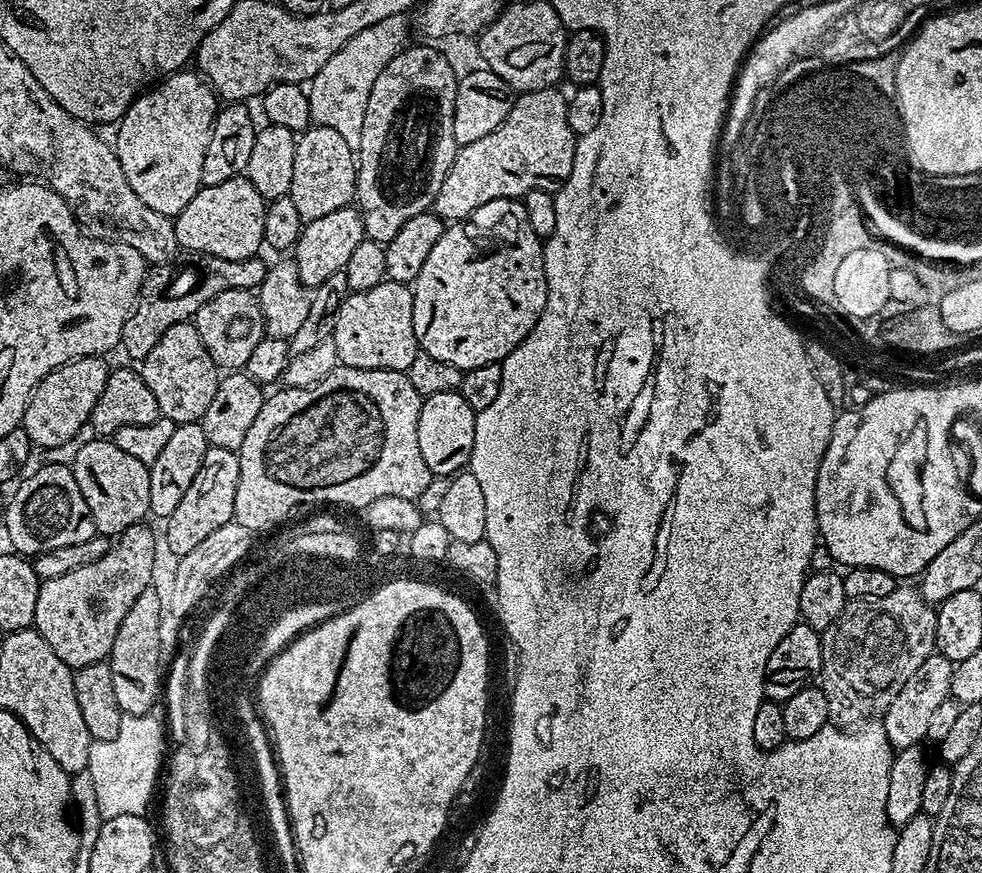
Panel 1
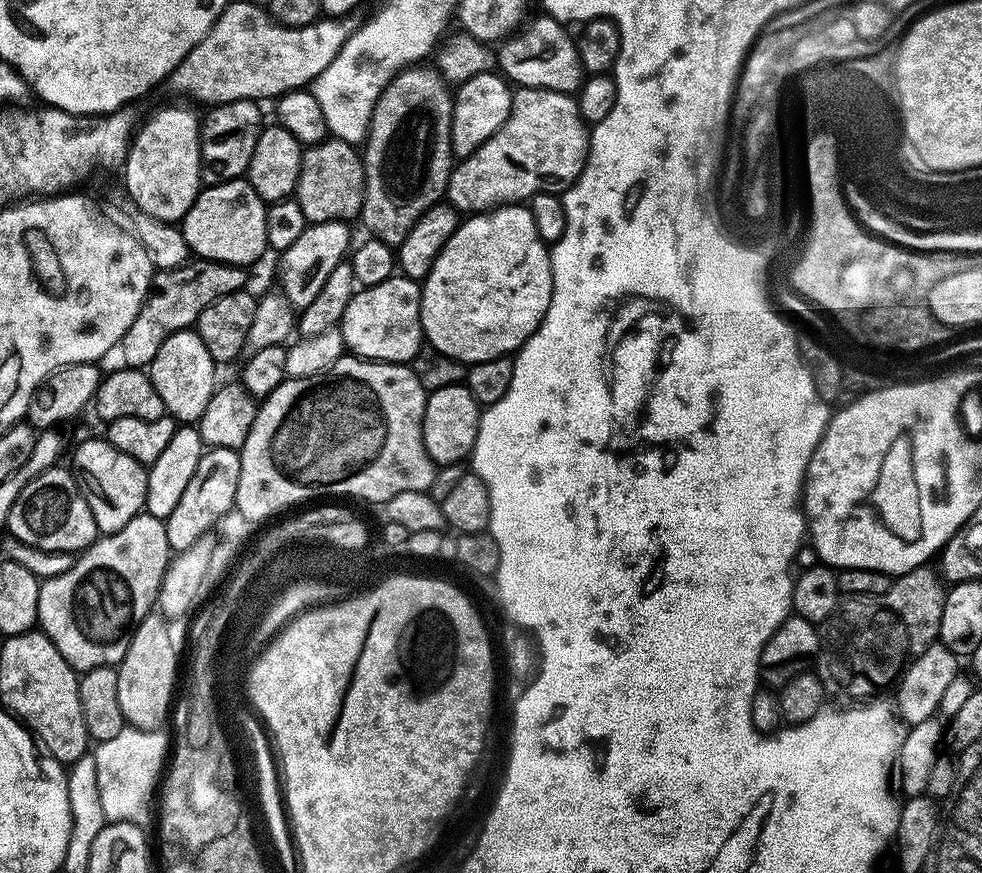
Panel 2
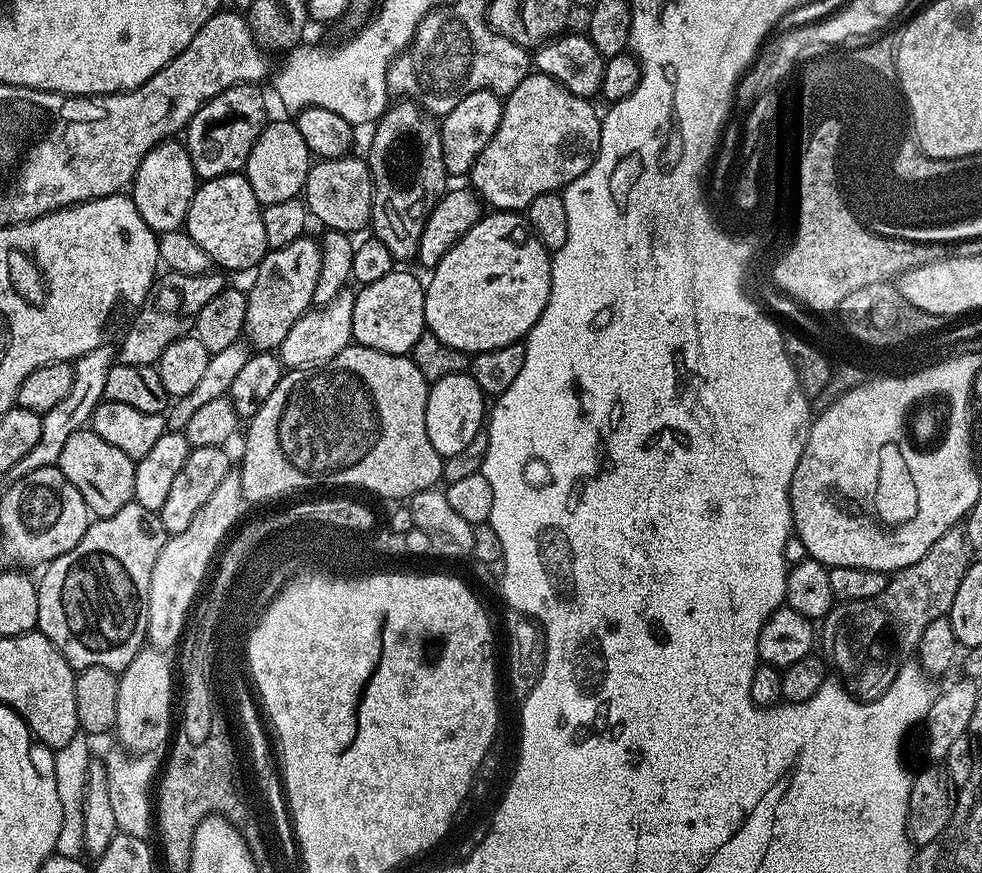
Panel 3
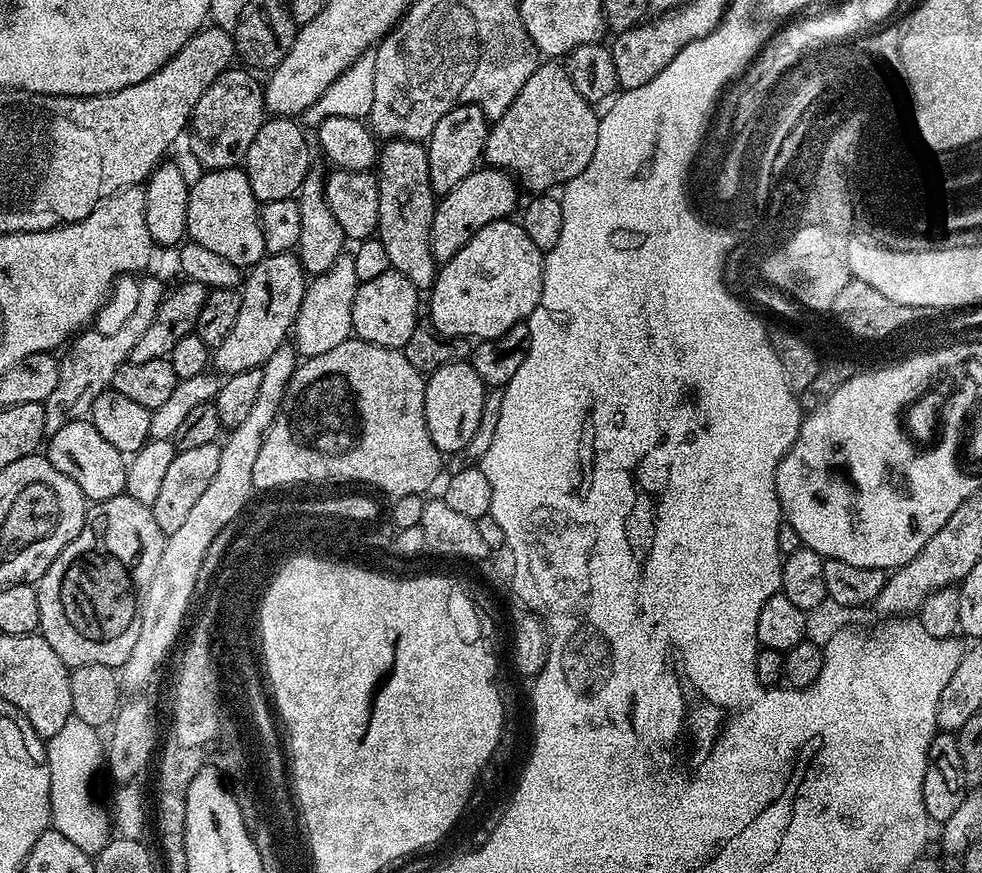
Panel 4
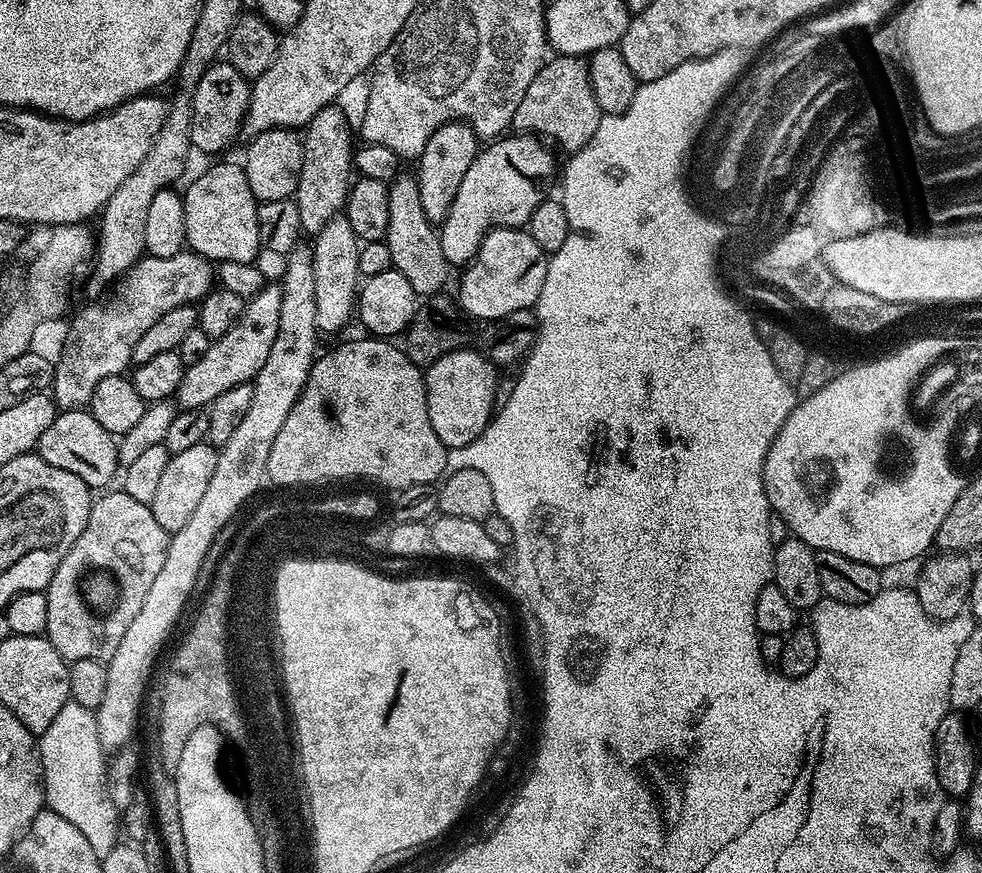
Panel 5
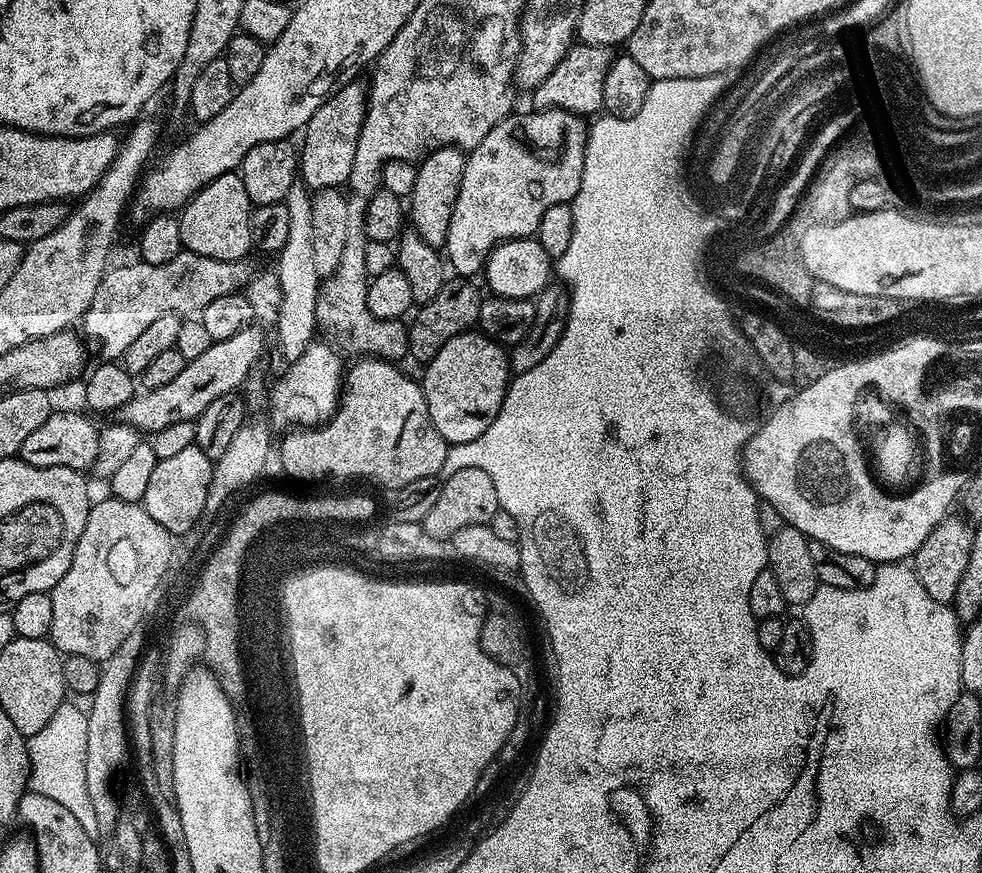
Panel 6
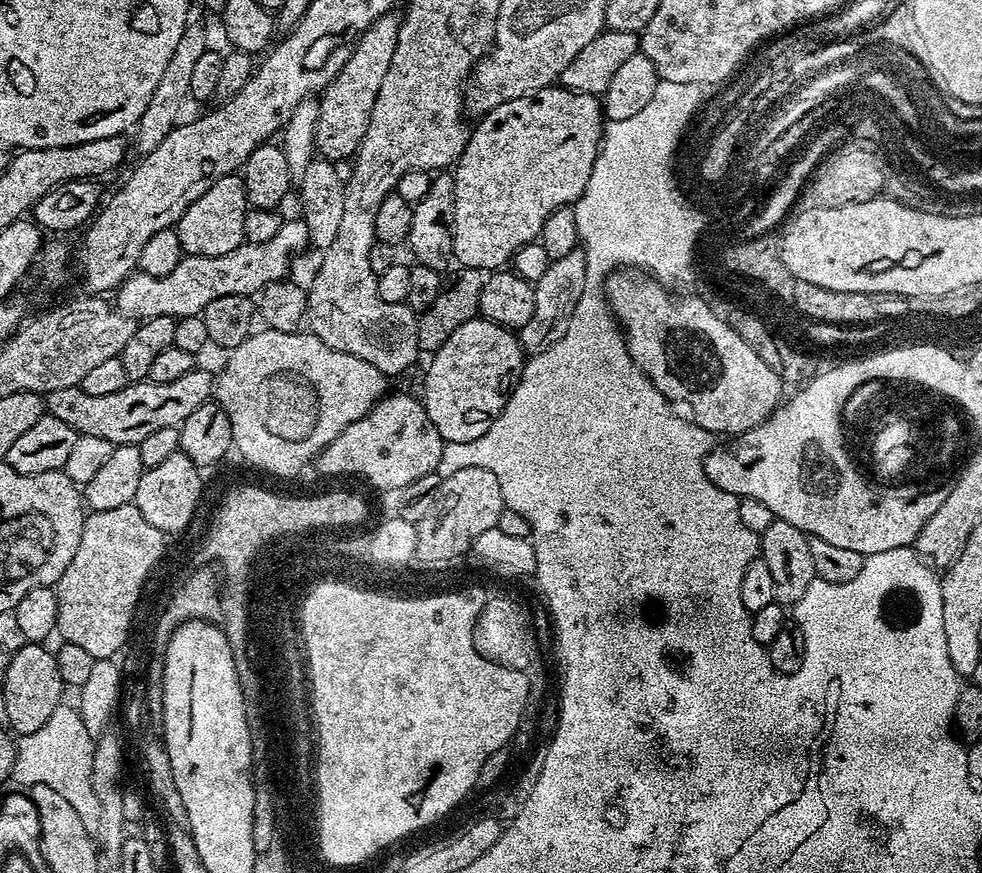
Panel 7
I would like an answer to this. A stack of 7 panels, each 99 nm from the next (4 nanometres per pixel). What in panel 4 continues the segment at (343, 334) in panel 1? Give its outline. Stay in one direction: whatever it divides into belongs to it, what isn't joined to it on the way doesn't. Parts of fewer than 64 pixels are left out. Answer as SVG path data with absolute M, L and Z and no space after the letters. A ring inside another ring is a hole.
M395 270L361 283L354 294L352 307L352 331L355 339L365 340L374 346L403 349L404 344L410 342L410 334L414 334L414 326L422 320L420 296L421 293L412 285L410 278Z

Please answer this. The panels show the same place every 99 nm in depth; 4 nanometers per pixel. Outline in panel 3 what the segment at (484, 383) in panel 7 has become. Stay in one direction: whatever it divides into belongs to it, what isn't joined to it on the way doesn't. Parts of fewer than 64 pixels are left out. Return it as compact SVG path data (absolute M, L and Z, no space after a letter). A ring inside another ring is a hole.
M468 372L446 374L446 378L431 381L426 398L426 434L430 434L430 442L440 456L447 458L461 453L473 441L474 436L482 432L486 424L486 404L484 408L484 403L486 403L486 397L483 390Z

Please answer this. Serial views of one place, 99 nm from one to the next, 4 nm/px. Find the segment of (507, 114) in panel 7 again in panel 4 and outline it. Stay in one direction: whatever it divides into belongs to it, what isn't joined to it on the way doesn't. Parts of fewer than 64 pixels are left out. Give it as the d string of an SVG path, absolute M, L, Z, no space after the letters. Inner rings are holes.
M491 166L477 167L454 190L439 197L434 210L434 222L430 226L430 250L437 262L443 262L454 258L482 226L486 226L495 220L502 220L513 215L516 208L516 188L518 184L503 168Z

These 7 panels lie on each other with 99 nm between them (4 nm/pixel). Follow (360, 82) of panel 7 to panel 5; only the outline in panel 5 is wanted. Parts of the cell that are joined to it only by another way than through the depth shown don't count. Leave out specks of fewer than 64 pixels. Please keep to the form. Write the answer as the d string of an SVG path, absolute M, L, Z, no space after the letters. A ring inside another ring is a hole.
M336 106L318 110L318 114L314 114L303 129L302 143L302 174L298 174L294 199L298 206L298 218L302 218L301 233L315 234L326 226L326 222L330 222L330 218L341 215L348 203L348 189L354 176L354 143L347 118Z

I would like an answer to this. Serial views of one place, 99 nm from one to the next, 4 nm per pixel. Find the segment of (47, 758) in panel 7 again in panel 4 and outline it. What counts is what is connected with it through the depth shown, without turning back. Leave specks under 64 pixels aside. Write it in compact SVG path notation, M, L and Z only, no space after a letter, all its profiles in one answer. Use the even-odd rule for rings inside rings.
M70 717L66 726L58 730L58 734L47 737L46 751L48 753L48 765L50 766L50 806L52 816L110 816L109 809L104 804L96 801L96 792L92 787L96 784L96 775L100 772L100 764L105 763L106 748L102 743L101 733L94 726L86 726L82 718Z

